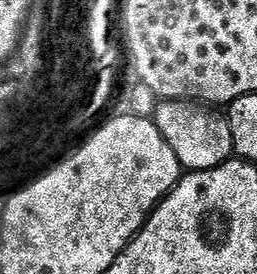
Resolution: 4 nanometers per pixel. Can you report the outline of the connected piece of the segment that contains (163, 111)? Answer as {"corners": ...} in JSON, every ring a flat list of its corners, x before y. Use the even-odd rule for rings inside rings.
{"corners":[[182,100,159,101,156,106,152,119,165,141,172,150,176,151,176,156,183,169,187,171,212,169,231,159,234,151,232,132,225,115,217,109]]}

